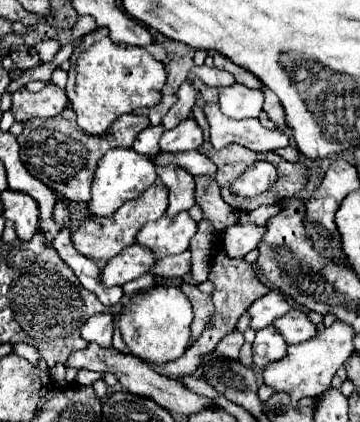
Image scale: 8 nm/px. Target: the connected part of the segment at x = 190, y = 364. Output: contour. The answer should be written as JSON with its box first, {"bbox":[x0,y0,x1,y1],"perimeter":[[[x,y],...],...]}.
{"bbox":[155,241,269,379],"perimeter":[[[219,241],[215,245],[215,255],[213,255],[213,261],[211,261],[211,271],[209,271],[209,277],[207,277],[215,289],[213,289],[213,305],[215,305],[215,317],[211,319],[211,327],[207,327],[201,337],[185,351],[185,355],[173,363],[165,363],[161,367],[155,367],[157,373],[165,375],[165,377],[171,377],[171,379],[179,379],[181,375],[191,375],[193,371],[199,369],[201,365],[201,357],[215,351],[217,343],[223,339],[223,335],[227,335],[229,331],[233,331],[233,327],[237,325],[237,319],[241,317],[241,313],[245,313],[249,309],[249,305],[263,297],[269,289],[257,279],[251,263],[247,263],[243,257],[241,259],[229,259],[229,255],[225,255],[225,247],[223,243]]]}

